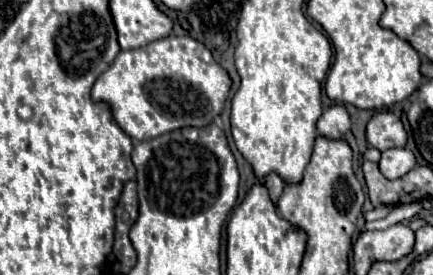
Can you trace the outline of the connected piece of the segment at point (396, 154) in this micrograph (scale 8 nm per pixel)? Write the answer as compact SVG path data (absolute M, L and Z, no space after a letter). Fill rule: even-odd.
M403 147L403 149L387 149L387 151L381 153L379 169L391 181L407 175L415 167L417 167L417 159L415 159L413 151L409 151L407 147Z

